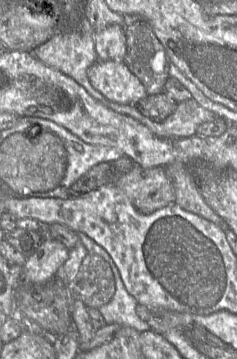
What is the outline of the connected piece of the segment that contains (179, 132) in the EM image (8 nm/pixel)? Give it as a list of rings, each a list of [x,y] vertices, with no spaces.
[[[193,98],[186,100],[184,102],[178,103],[175,111],[167,117],[162,123],[163,125],[163,134],[164,136],[161,138],[168,140],[176,140],[185,137],[191,137],[196,135],[196,130],[199,125],[204,122],[214,121],[219,117],[217,114],[209,111],[202,106],[200,106],[196,100]]]

